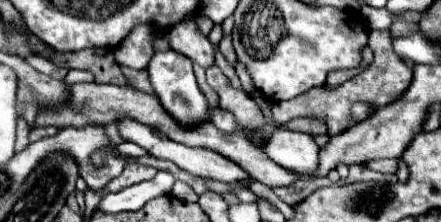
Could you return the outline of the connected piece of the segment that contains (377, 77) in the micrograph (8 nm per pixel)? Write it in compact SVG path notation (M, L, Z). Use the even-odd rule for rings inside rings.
M373 29L371 35L369 35L369 47L375 55L375 61L365 69L361 71L357 77L353 77L351 81L339 85L337 89L327 89L327 87L319 87L315 91L309 91L307 95L299 95L291 101L283 101L283 103L275 103L271 107L273 111L273 119L277 123L287 123L295 117L321 117L327 121L329 125L329 135L339 135L343 129L347 129L347 123L351 119L351 105L355 101L367 101L371 105L375 105L375 109L379 107L385 107L387 103L395 101L411 83L411 75L413 71L407 69L401 59L397 57L397 53L393 51L393 45L391 45L391 35L387 29Z

